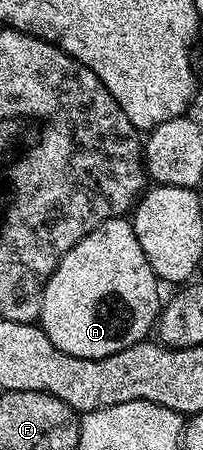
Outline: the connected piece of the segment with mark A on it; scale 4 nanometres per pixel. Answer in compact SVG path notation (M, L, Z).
M113 217L84 235L84 239L80 239L80 243L73 245L60 259L42 292L38 321L48 339L52 339L60 351L80 359L104 359L151 336L160 312L158 288L160 282L136 239L133 224L126 217Z

